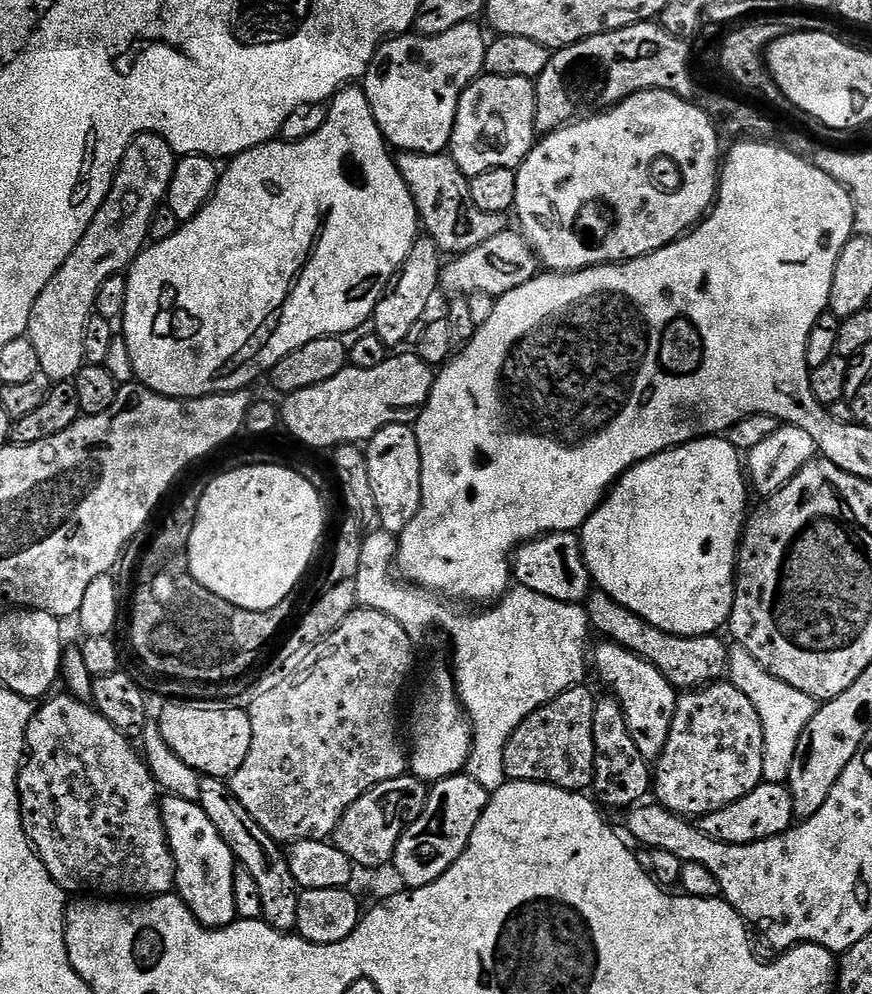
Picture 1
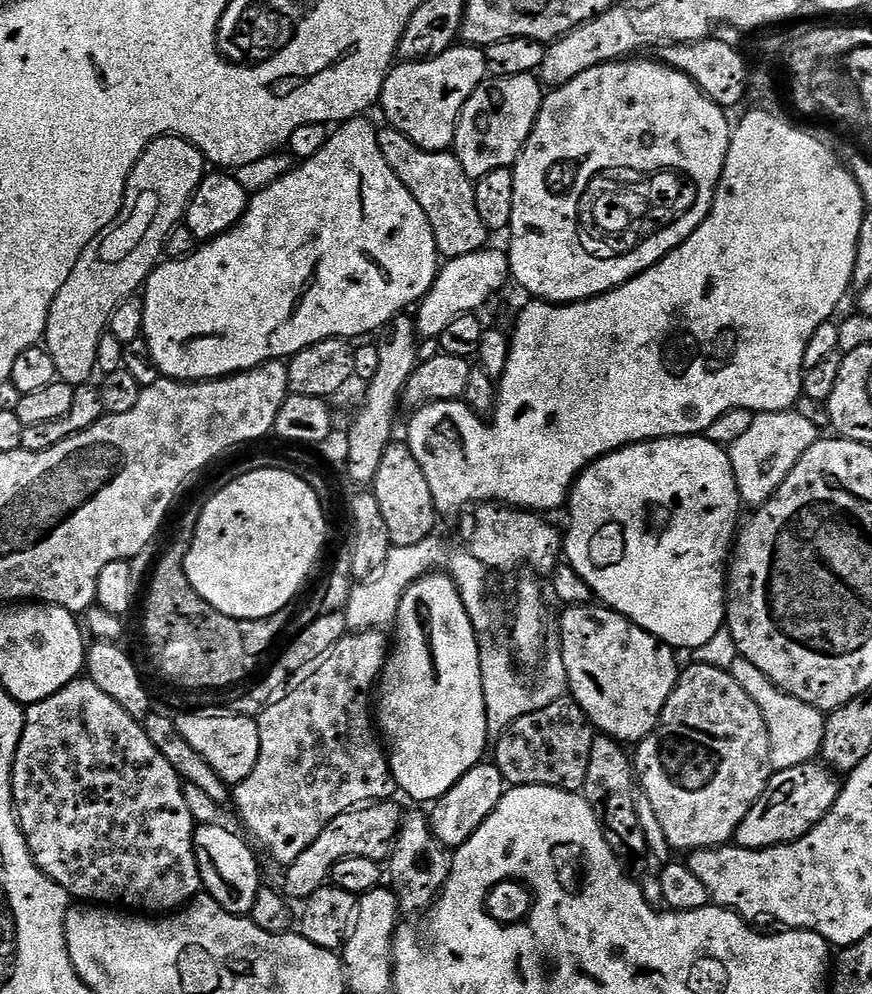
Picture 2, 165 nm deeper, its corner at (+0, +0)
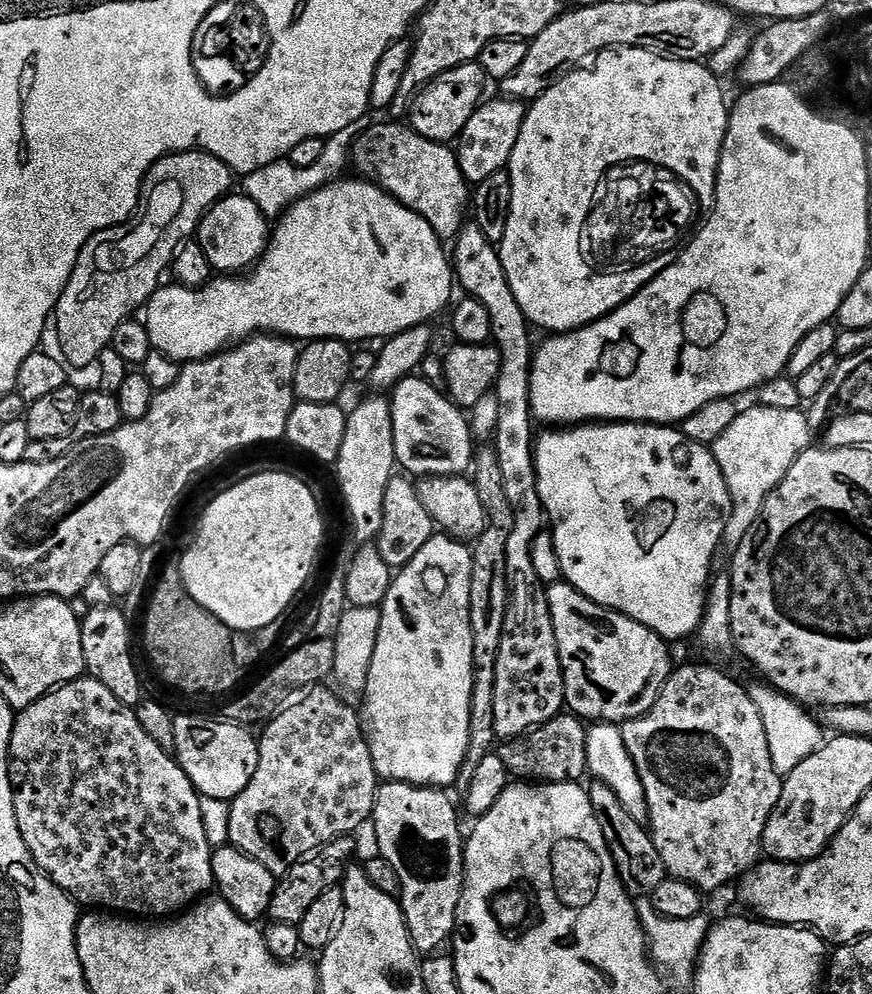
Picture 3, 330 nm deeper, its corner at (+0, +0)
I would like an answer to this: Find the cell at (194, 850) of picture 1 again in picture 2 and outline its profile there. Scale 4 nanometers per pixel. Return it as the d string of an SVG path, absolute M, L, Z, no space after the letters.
M220 822L202 824L194 834L194 854L200 871L200 882L203 891L214 898L218 907L232 916L247 917L262 887L260 864L252 853L253 845L248 845L238 833L222 825Z

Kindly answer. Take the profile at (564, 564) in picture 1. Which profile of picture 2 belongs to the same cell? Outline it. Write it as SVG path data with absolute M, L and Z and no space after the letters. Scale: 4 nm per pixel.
M485 502L475 505L471 512L472 520L468 520L464 524L465 530L468 531L466 551L474 554L474 558L478 558L478 562L482 562L482 566L495 571L497 568L500 572L512 572L515 568L524 568L520 570L527 570L540 578L551 577L552 573L556 571L562 560L562 532L559 532L554 525L547 524L544 521L547 519L543 515L505 506L500 502Z

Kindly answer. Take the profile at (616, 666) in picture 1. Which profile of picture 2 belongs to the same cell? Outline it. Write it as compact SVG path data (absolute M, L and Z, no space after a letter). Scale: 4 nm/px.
M595 603L573 604L565 607L563 611L564 613L560 616L560 641L558 641L558 647L562 654L562 662L566 666L568 692L570 693L571 699L576 700L578 706L582 706L582 710L588 716L588 720L591 722L593 729L599 730L605 736L612 737L613 740L620 741L620 743L625 746L639 745L640 741L648 737L648 735L654 731L656 725L660 723L662 710L666 706L666 702L678 682L682 671L682 664L676 661L677 653L668 644L663 644L654 634L650 634L642 626L635 624L633 620L627 620L622 613L615 612L613 608L597 606Z

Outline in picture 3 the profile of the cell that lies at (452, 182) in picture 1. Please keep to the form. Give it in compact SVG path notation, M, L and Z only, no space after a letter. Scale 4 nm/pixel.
M376 122L356 138L350 160L363 179L377 184L426 218L441 241L455 241L461 235L466 224L464 211L467 213L470 208L470 184L462 174L455 151L447 143L427 140L411 126Z

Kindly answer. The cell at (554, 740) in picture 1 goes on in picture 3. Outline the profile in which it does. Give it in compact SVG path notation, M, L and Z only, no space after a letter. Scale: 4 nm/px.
M561 714L550 718L542 726L532 728L526 734L501 743L498 755L507 766L509 773L520 782L541 784L571 784L583 781L588 772L586 762L586 738L588 728L585 721L571 714Z

